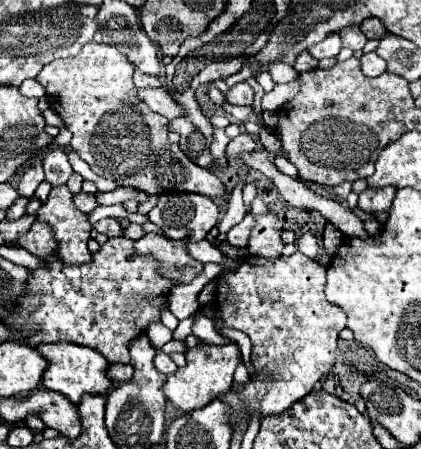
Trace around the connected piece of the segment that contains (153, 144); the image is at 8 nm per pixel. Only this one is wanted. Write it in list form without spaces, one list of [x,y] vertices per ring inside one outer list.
[[[90,41],[82,47],[82,51],[74,57],[56,59],[38,73],[38,81],[46,89],[46,97],[50,101],[50,107],[62,117],[66,129],[72,133],[70,147],[80,155],[82,161],[90,165],[90,169],[110,181],[116,181],[118,185],[130,185],[138,187],[150,195],[170,193],[170,191],[186,191],[186,193],[200,193],[206,197],[224,197],[224,185],[222,181],[210,173],[208,169],[198,167],[192,163],[178,145],[172,145],[168,141],[168,119],[154,113],[144,101],[136,97],[136,85],[132,83],[134,67],[114,45],[96,43]]]

